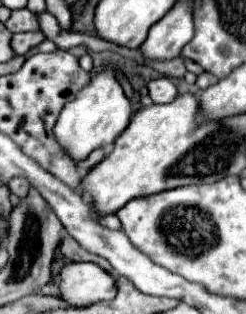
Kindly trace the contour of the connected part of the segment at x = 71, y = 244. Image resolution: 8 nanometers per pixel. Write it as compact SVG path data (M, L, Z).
M64 235L64 237L62 237L60 251L62 251L62 255L64 255L66 259L70 259L70 261L94 261L94 263L98 263L100 267L104 267L104 269L108 269L110 273L114 273L114 269L110 267L110 263L106 263L106 261L100 259L98 255L90 255L88 251L84 251L84 249L80 247L80 243L78 243L74 237L70 237L70 235Z

